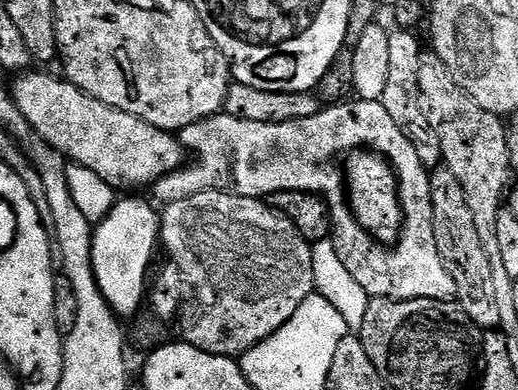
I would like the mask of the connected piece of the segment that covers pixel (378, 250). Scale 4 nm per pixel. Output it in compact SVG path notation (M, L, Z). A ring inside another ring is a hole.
M347 99L340 104L320 108L319 113L309 119L293 119L283 123L253 123L250 119L233 119L233 115L220 111L214 117L189 123L189 127L178 130L177 136L190 157L180 169L155 182L153 192L156 202L163 201L162 204L168 206L181 199L189 199L193 195L209 191L236 193L238 197L256 199L267 199L271 194L281 191L316 193L329 207L331 220L329 240L333 243L333 247L337 247L337 255L341 263L345 263L349 275L353 275L353 279L357 279L357 283L365 287L368 297L388 297L394 301L413 299L449 301L454 298L457 283L453 283L453 275L445 271L445 263L441 263L437 239L433 235L433 187L429 167L421 159L419 148L407 138L401 127L397 127L397 123L393 123L393 118L389 115L389 111L385 111L382 101ZM360 149L369 149L386 157L399 178L403 229L399 233L398 241L390 247L379 244L351 210L351 202L345 188L345 173L341 168L341 155Z

